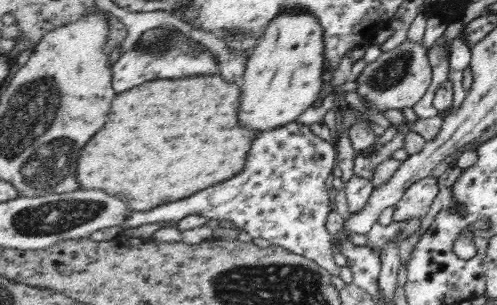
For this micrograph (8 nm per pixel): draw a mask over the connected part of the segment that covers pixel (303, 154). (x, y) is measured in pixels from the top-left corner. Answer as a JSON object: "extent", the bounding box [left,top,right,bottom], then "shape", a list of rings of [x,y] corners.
{"extent":[122,122,352,284],"shape":[[[290,122],[282,128],[260,134],[252,142],[252,150],[248,152],[244,169],[236,173],[236,176],[195,192],[192,196],[161,204],[152,210],[130,212],[122,228],[127,232],[129,229],[161,222],[178,224],[184,218],[192,215],[199,215],[206,219],[214,218],[220,222],[230,221],[236,227],[246,231],[252,238],[266,239],[270,245],[285,248],[294,254],[313,260],[318,266],[326,269],[332,275],[340,276],[346,284],[350,284],[352,283],[352,271],[347,265],[340,267],[334,261],[333,237],[326,229],[327,217],[331,210],[326,180],[336,163],[337,151],[330,141],[316,136],[304,124]]]}

